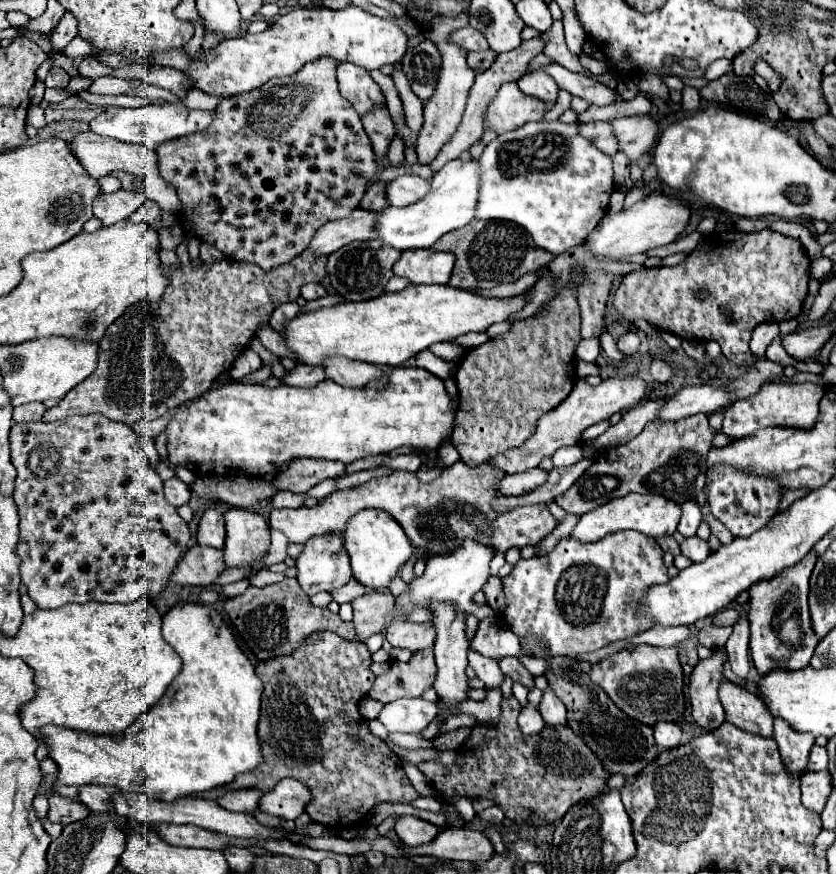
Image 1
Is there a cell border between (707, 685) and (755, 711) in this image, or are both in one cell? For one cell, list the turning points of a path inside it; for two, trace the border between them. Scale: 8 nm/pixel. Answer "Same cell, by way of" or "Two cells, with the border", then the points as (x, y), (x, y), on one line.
Two cells, with the border (724, 679), (720, 683), (720, 686), (718, 687), (718, 697), (720, 698), (720, 703), (722, 703), (722, 707), (724, 708), (726, 714), (725, 722)

